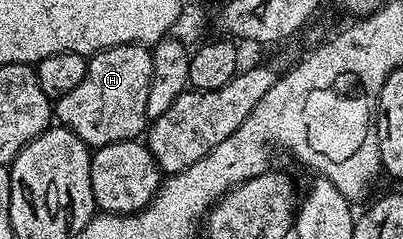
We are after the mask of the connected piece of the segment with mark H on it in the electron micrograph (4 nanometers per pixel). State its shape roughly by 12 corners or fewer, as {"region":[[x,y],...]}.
{"region":[[143,44],[90,55],[54,117],[91,148],[138,139]]}

